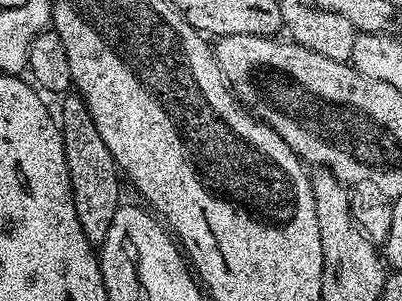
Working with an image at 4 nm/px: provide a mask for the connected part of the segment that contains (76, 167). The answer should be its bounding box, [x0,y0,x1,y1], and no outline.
[60,95,120,247]

